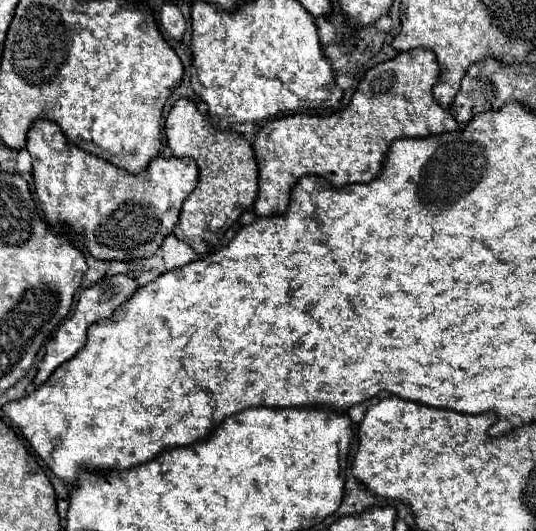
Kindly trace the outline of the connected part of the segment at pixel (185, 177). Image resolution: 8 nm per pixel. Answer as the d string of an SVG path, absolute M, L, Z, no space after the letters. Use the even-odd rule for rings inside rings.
M36 120L28 130L26 150L32 156L32 176L34 176L34 188L40 200L40 206L48 218L48 222L54 224L68 224L74 232L82 234L84 244L88 246L90 254L96 254L100 260L134 260L134 258L148 258L152 256L162 240L172 234L178 214L182 208L182 202L186 196L196 188L198 180L198 166L192 158L154 158L148 168L142 174L130 174L114 164L110 164L104 158L98 158L76 144L72 144L60 126L50 120Z

